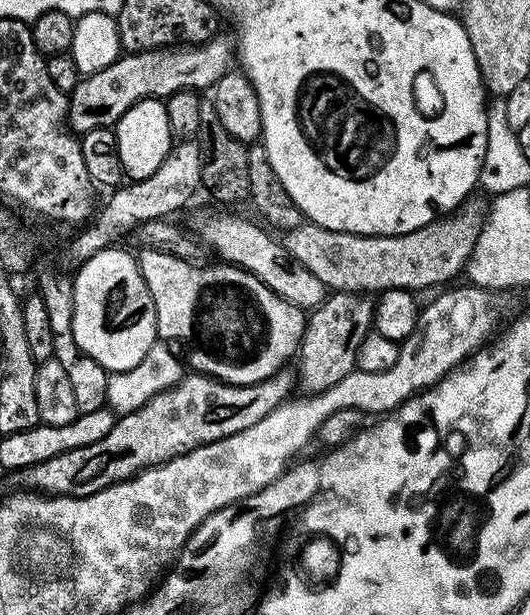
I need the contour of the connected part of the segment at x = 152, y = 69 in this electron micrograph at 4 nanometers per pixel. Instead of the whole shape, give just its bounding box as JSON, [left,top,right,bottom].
[68,33,234,135]

